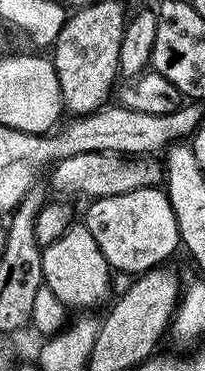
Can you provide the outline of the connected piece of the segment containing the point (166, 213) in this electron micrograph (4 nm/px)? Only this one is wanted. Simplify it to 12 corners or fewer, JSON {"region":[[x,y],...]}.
{"region":[[167,193],[87,203],[113,271],[139,276],[181,249]]}

